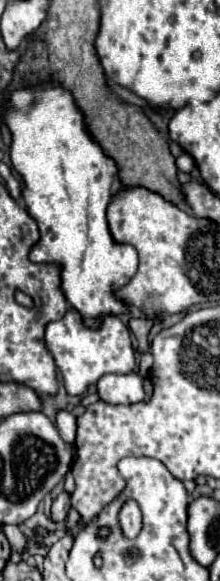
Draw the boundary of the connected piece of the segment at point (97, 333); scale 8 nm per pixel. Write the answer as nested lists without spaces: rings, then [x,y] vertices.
[[[70,309],[62,319],[46,325],[44,341],[56,367],[62,371],[68,395],[84,395],[88,387],[96,385],[104,373],[134,371],[136,365],[130,329],[116,315],[104,315],[98,327],[86,327],[84,317],[76,309]]]

